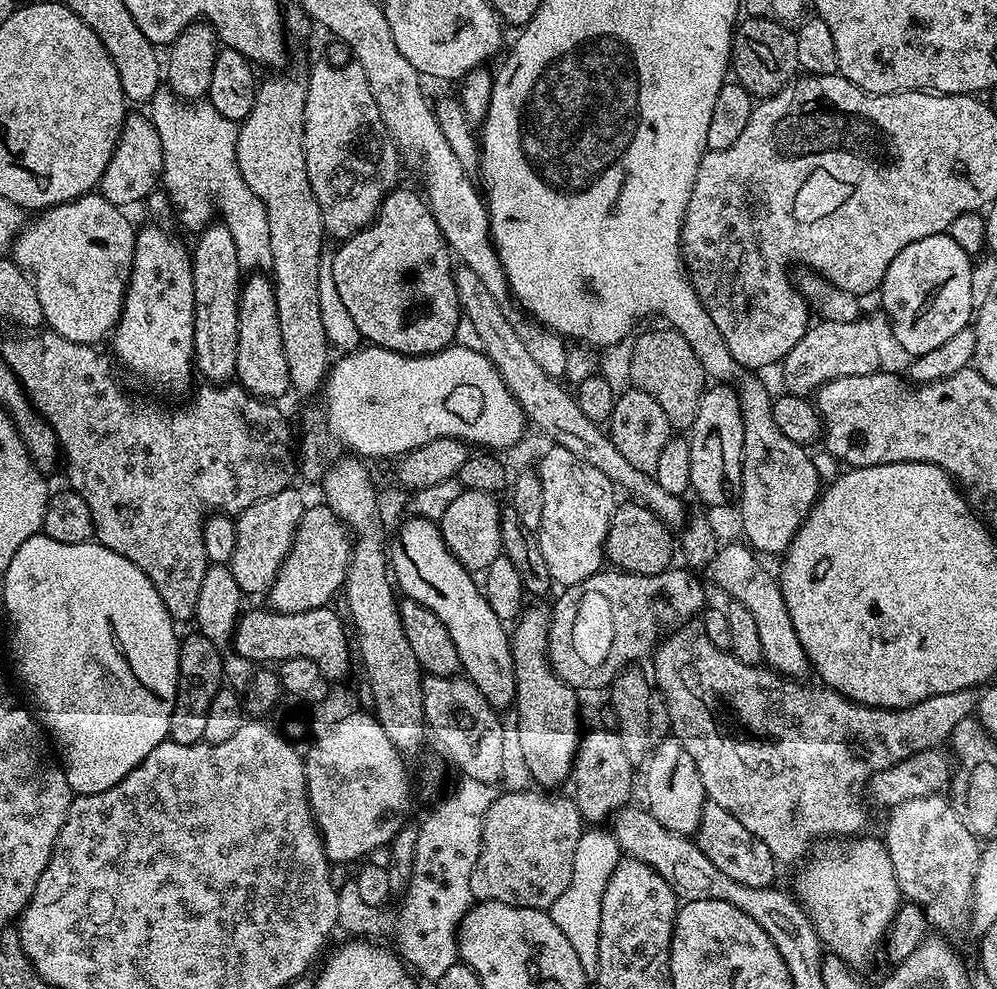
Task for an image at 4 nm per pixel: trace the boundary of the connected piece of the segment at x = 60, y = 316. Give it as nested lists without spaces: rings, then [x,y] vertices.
[[[79,196],[70,202],[43,209],[37,215],[40,216],[37,220],[29,219],[10,249],[11,259],[32,278],[38,302],[42,302],[44,324],[51,331],[62,334],[62,338],[70,338],[70,342],[99,345],[99,340],[107,341],[111,337],[120,320],[128,279],[132,273],[137,233],[137,229],[132,228],[131,222],[124,217],[124,212],[121,205],[112,204],[105,196]]]

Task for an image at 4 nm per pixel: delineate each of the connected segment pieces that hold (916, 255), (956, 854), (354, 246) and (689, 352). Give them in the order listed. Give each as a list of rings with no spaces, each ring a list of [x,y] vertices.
[[[939,232],[926,238],[918,238],[918,242],[910,242],[890,262],[890,270],[886,270],[884,281],[878,289],[878,297],[884,303],[884,312],[892,323],[892,336],[915,358],[935,350],[958,334],[958,330],[969,327],[974,320],[974,300],[972,304],[972,262],[973,257],[958,246],[958,242],[949,234]]]
[[[940,794],[926,798],[910,798],[897,804],[887,816],[888,830],[882,835],[882,840],[890,854],[901,897],[907,903],[920,905],[933,929],[956,932],[963,924],[967,925],[972,914],[972,891],[980,865],[981,841],[973,832],[966,830],[966,826],[962,826],[962,818],[958,818],[951,803]]]
[[[403,186],[393,188],[381,202],[375,220],[343,241],[330,259],[338,298],[342,298],[342,306],[346,306],[350,318],[354,318],[354,326],[358,326],[361,337],[369,345],[407,356],[429,356],[455,341],[462,309],[452,277],[453,253],[444,241],[442,230],[438,230],[438,222],[434,222],[427,199],[416,192]]]
[[[673,328],[639,333],[628,360],[631,385],[650,394],[665,410],[667,421],[678,432],[689,431],[698,414],[698,407],[708,386],[708,377],[693,347]]]

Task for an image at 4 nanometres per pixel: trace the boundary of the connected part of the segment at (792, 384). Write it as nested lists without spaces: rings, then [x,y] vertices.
[[[827,318],[821,320],[821,324],[813,323],[808,327],[806,334],[798,338],[798,346],[794,346],[794,350],[784,356],[782,369],[789,393],[808,396],[834,378],[870,374],[881,367],[880,340],[876,337],[875,326],[867,318],[854,322],[838,322]]]

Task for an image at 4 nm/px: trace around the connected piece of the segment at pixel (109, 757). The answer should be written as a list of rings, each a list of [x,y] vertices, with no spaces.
[[[37,534],[26,538],[14,558],[10,558],[10,566],[2,570],[4,576],[4,612],[8,615],[8,648],[12,651],[12,664],[16,667],[16,676],[28,695],[27,703],[31,711],[45,733],[50,737],[58,759],[66,774],[66,782],[78,796],[86,794],[102,794],[102,790],[110,790],[130,770],[134,770],[158,746],[168,739],[170,730],[170,714],[174,714],[174,702],[176,701],[176,687],[178,686],[178,674],[180,673],[180,640],[176,636],[177,625],[171,614],[166,610],[162,598],[158,598],[158,590],[122,554],[114,554],[106,546],[98,542],[87,544],[67,544],[66,542],[54,542],[54,538],[43,534]]]

